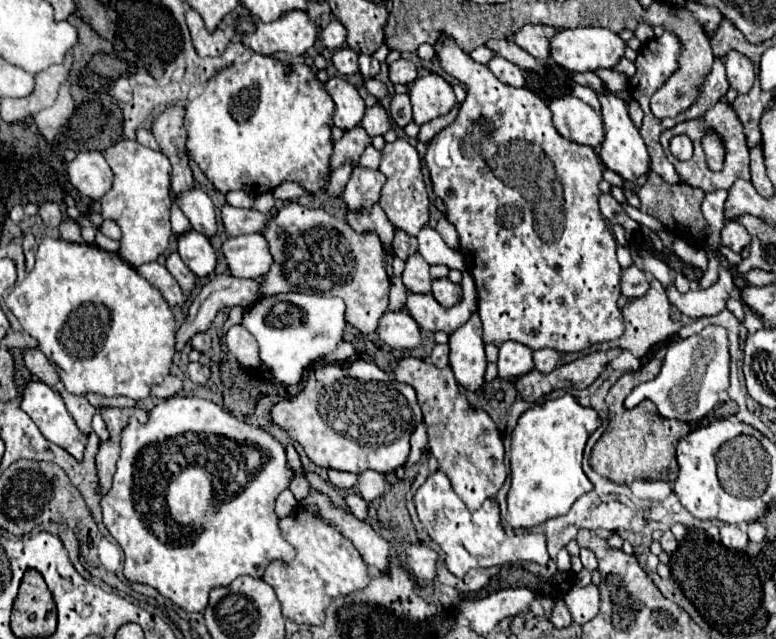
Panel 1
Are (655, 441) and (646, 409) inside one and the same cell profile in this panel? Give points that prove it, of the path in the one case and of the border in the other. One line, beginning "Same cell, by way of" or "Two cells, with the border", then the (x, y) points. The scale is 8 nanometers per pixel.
Same cell, by way of (658, 438)

